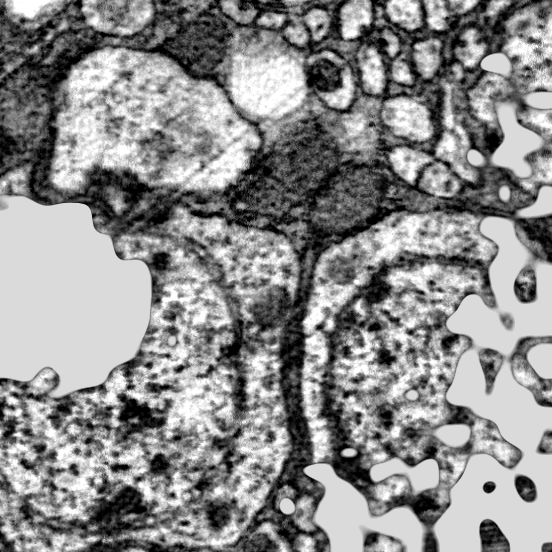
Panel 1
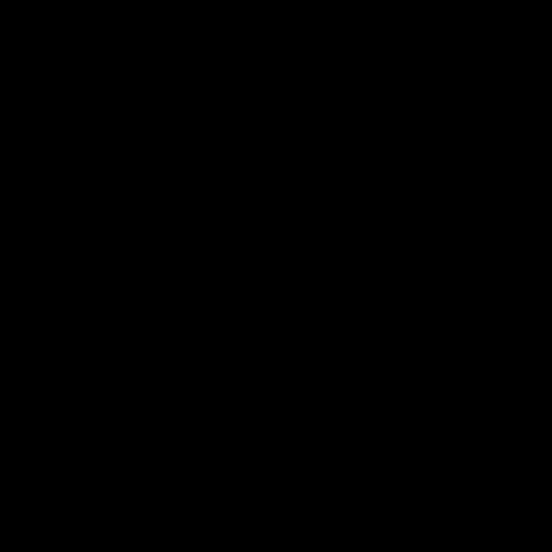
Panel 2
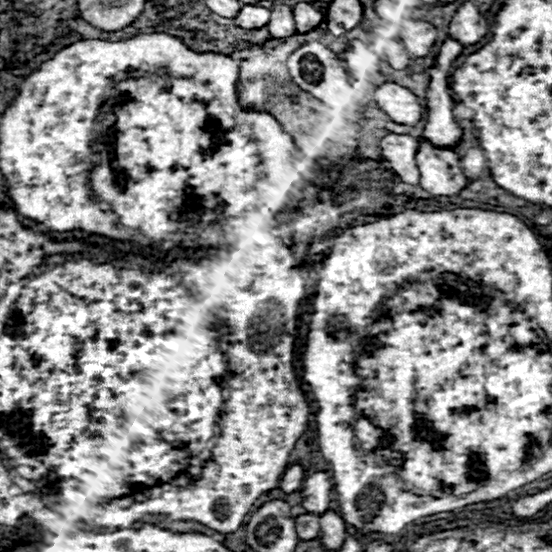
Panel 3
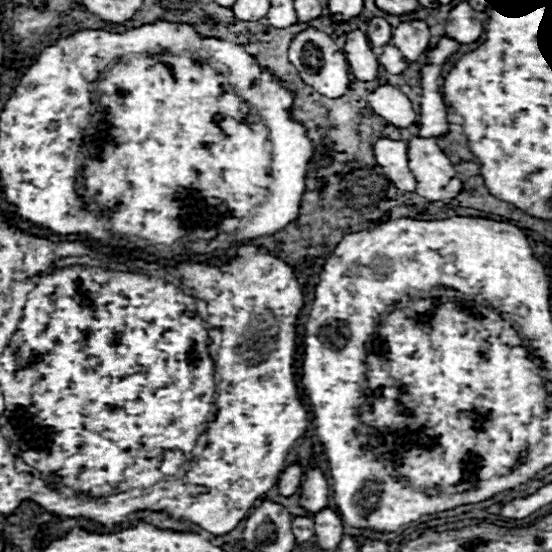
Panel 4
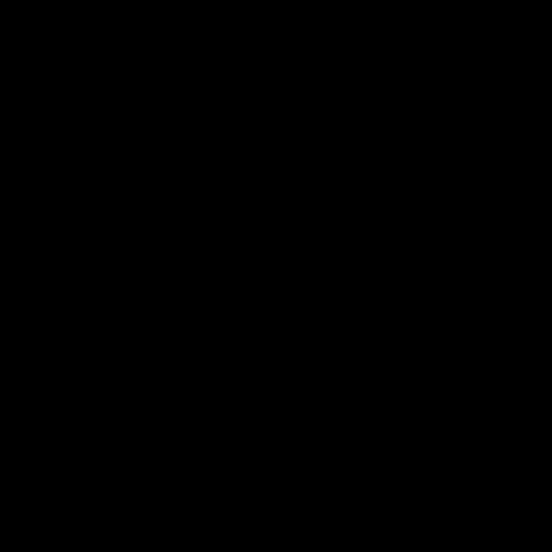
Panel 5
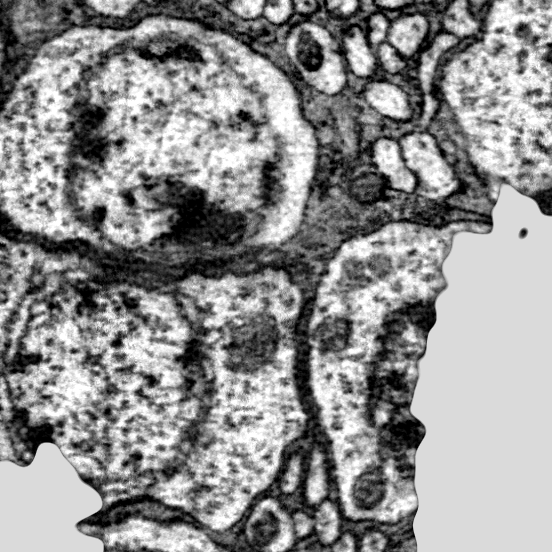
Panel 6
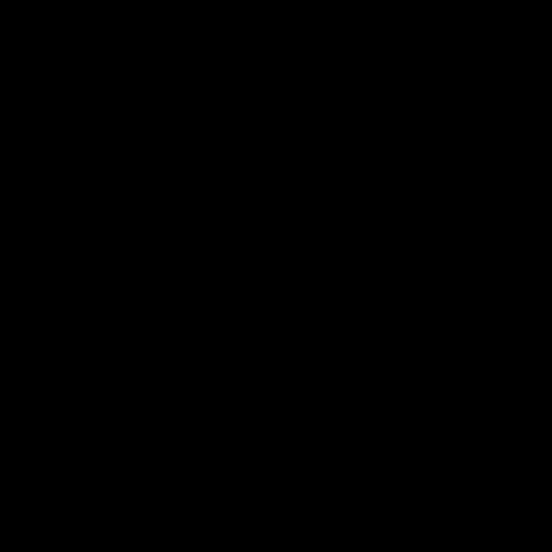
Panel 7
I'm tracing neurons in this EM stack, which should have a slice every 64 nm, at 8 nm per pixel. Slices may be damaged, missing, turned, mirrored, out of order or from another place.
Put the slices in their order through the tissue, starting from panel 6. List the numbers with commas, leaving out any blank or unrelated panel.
6, 4, 3, 1

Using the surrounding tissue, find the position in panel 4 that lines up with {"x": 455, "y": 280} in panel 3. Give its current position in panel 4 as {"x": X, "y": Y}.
{"x": 451, "y": 286}

